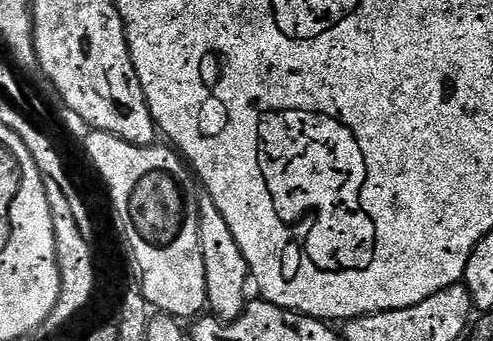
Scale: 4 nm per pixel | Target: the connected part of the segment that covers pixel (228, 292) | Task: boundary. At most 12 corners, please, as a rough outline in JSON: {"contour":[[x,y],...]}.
{"contour":[[199,199],[207,309],[235,321],[249,270],[229,223]]}

